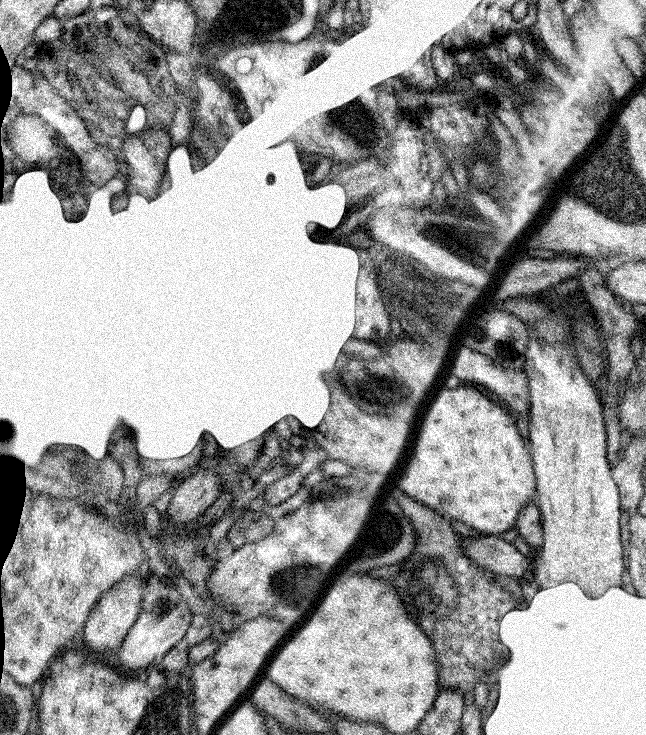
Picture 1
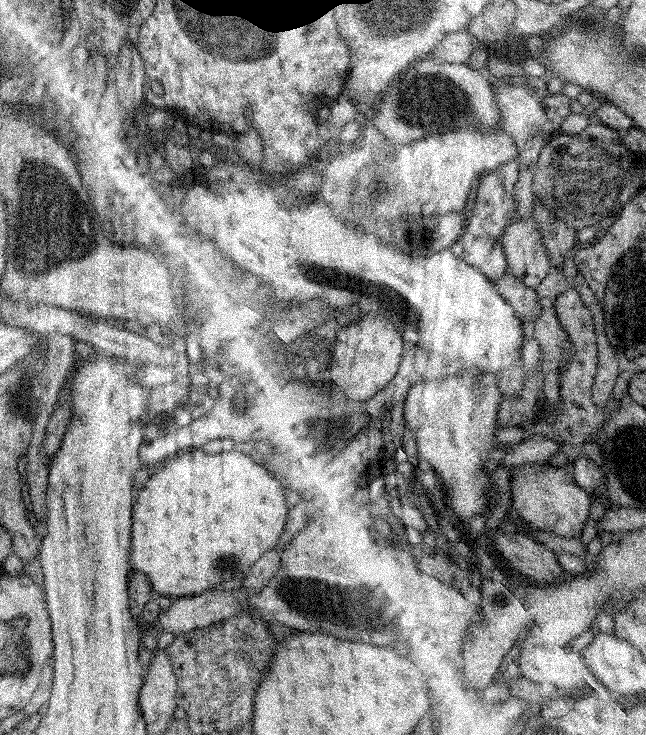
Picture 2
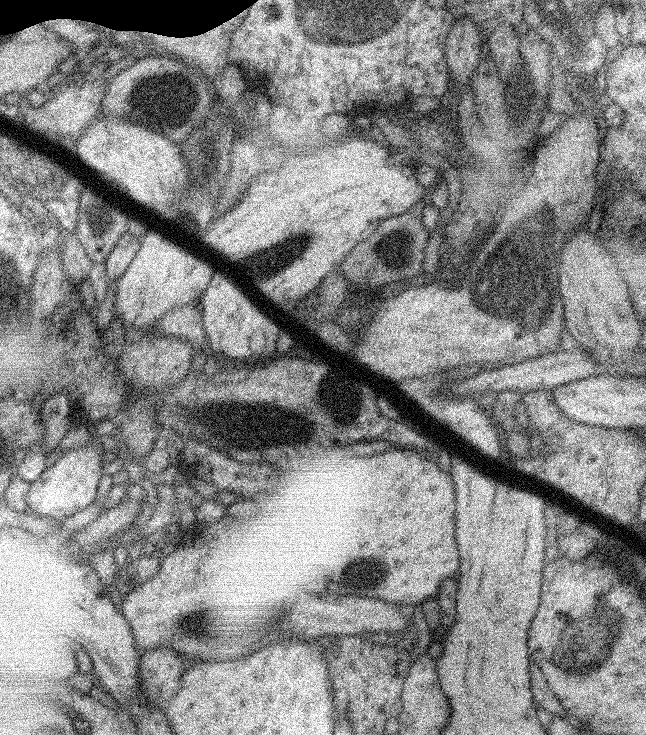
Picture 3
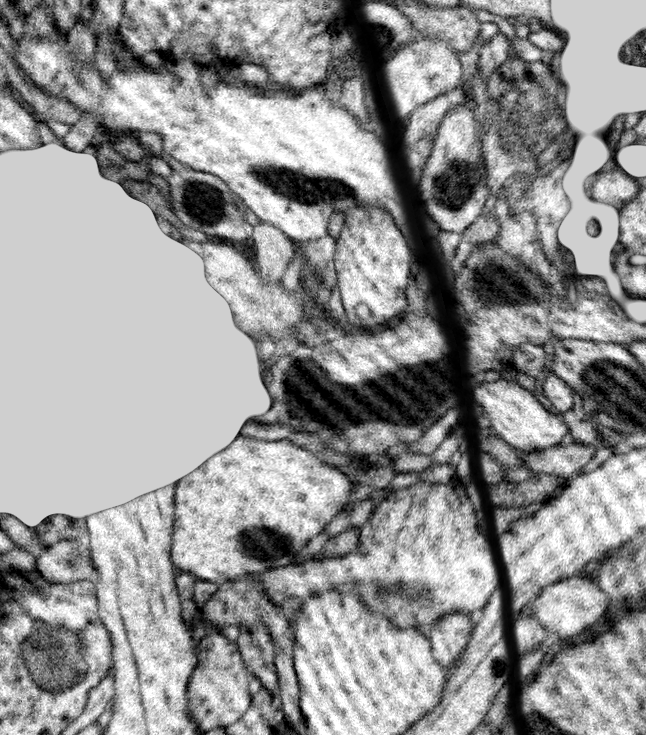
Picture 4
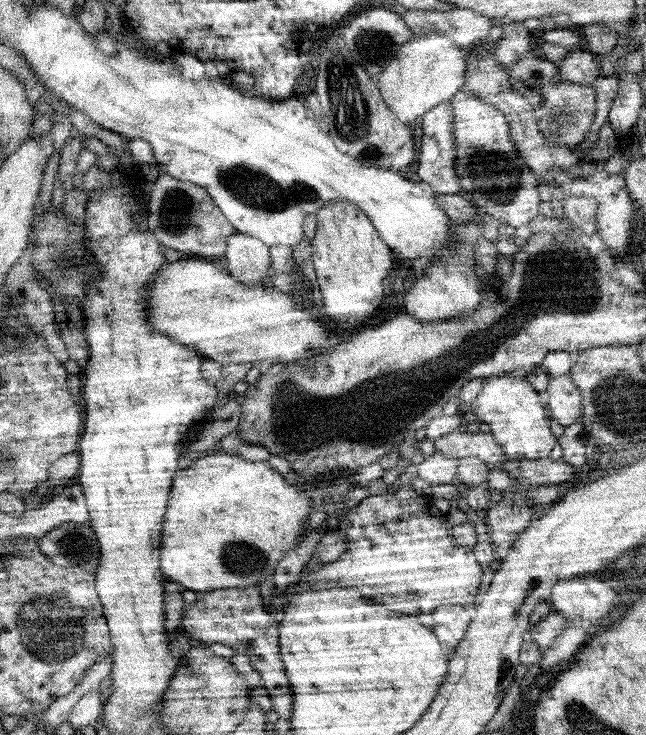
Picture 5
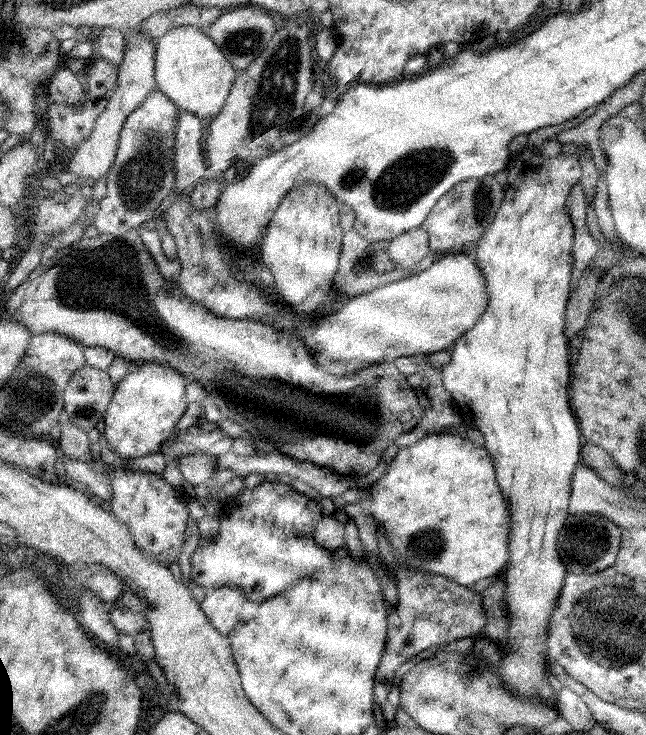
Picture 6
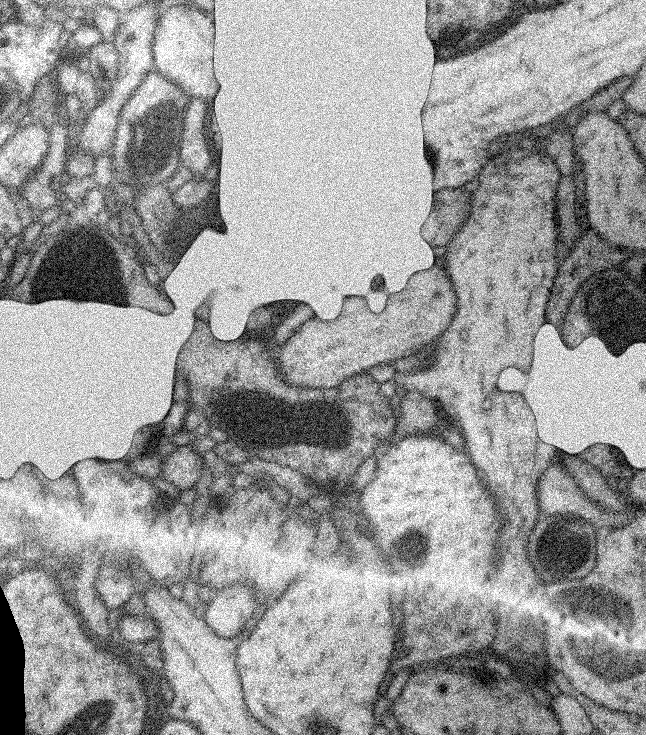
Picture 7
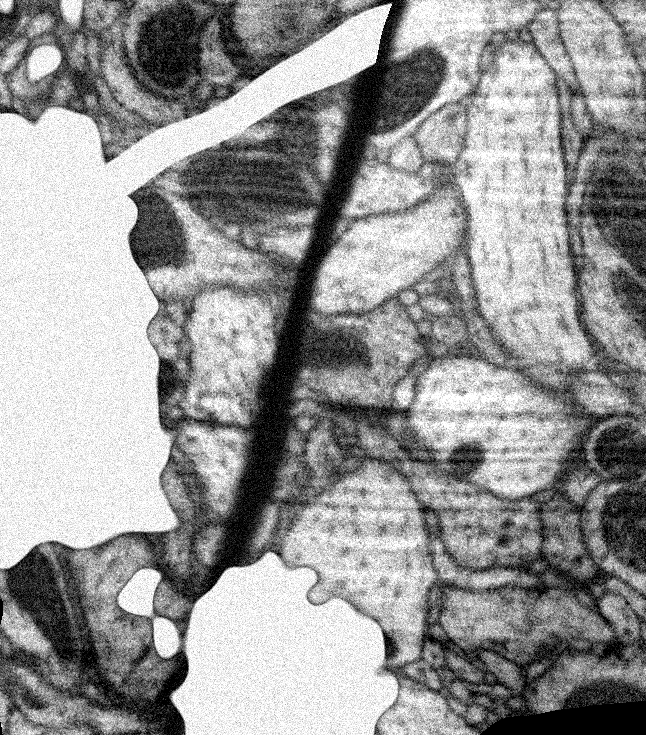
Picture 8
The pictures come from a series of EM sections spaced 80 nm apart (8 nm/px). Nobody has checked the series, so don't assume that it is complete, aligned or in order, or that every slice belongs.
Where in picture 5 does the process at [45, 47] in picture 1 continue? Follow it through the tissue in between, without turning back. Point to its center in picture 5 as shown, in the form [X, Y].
[565, 110]

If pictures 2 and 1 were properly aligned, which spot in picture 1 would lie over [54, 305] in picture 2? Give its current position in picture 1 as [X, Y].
[604, 246]

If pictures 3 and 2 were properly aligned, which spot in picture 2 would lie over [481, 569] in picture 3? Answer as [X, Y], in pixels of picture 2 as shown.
[102, 573]

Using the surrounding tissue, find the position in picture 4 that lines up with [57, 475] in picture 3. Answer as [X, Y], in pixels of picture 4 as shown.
[539, 411]

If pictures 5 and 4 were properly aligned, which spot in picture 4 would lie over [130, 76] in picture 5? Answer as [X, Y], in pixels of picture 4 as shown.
[122, 81]

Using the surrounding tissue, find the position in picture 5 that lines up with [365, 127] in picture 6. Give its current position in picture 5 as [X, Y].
[288, 137]

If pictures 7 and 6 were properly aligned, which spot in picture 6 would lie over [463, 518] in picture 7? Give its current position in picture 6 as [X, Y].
[486, 513]

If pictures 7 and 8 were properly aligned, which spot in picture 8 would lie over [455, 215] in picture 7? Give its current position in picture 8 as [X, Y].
[465, 127]

